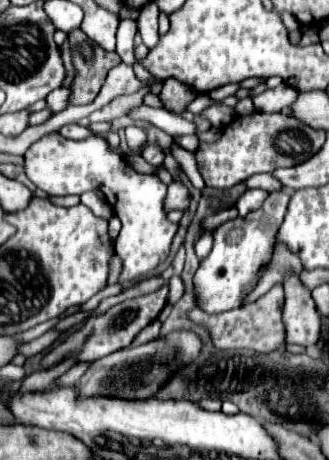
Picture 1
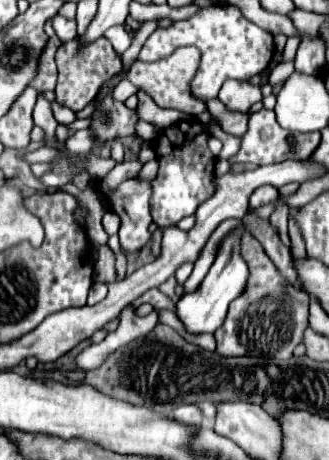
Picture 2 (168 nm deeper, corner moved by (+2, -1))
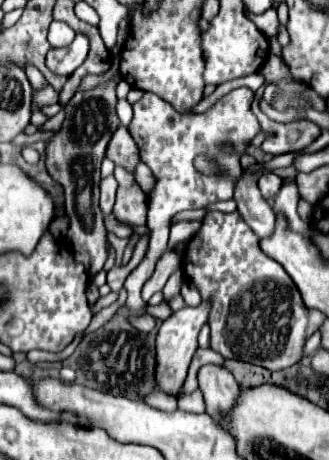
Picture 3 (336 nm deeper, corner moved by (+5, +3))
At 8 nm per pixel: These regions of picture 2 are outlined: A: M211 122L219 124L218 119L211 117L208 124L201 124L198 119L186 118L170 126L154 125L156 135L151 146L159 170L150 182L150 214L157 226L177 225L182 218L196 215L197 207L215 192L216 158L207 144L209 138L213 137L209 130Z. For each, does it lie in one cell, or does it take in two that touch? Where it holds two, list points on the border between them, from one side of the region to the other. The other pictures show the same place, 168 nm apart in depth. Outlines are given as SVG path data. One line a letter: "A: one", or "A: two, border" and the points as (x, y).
A: one

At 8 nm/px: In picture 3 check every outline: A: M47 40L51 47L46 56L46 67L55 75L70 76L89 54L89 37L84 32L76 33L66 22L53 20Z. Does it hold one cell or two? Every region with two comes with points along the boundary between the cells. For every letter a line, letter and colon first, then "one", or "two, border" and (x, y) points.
A: two, border (77, 33), (66, 46), (51, 47)

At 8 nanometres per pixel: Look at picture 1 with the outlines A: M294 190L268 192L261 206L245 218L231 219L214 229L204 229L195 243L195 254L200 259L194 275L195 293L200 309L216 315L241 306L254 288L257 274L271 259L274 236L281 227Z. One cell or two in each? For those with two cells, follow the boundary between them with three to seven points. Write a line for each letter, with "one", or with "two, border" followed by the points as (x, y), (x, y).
A: two, border (214, 230), (210, 251), (200, 260)

